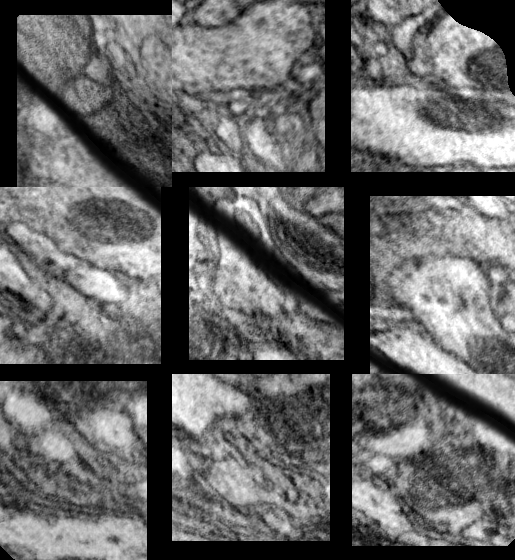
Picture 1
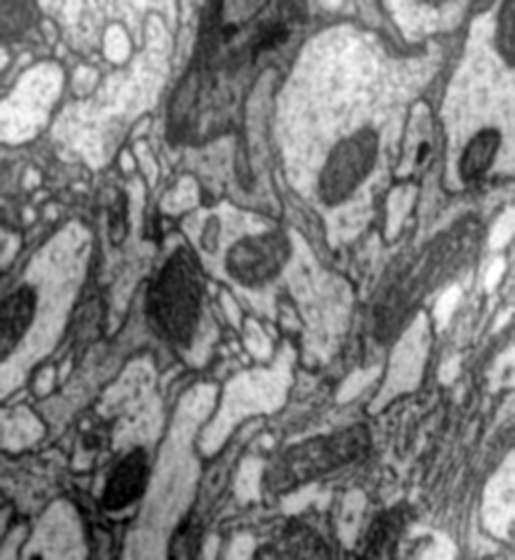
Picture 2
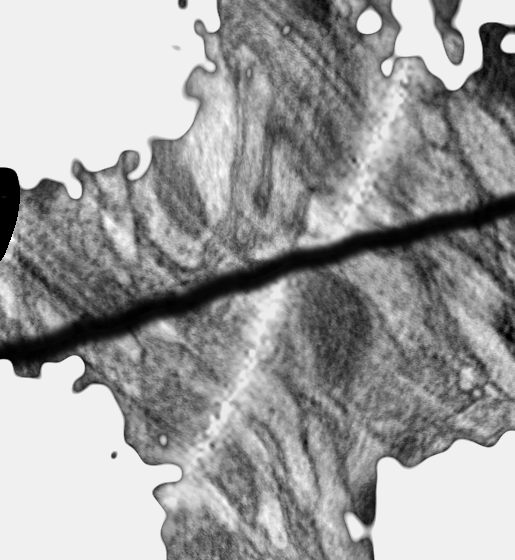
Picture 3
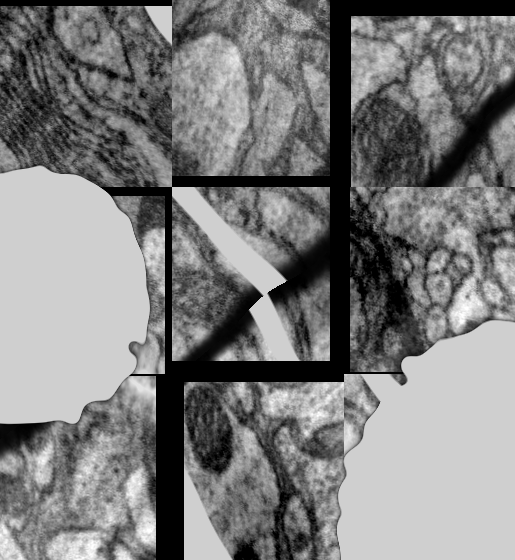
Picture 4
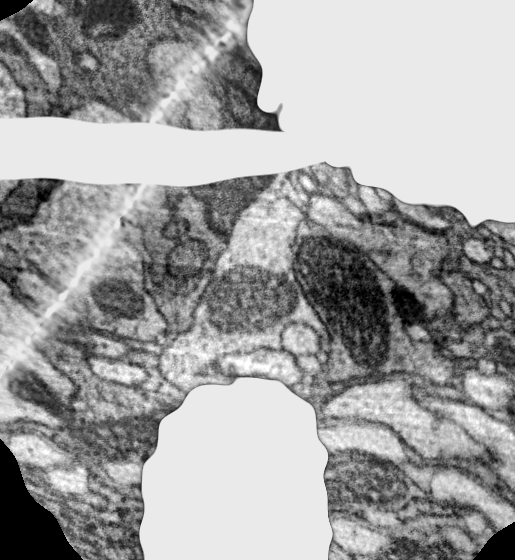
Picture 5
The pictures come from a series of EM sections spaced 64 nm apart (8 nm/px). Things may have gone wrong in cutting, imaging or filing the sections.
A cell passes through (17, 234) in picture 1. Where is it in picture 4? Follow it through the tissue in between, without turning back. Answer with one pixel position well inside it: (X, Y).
(296, 523)

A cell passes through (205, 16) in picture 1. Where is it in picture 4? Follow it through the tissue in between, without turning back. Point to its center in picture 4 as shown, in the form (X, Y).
(493, 294)

